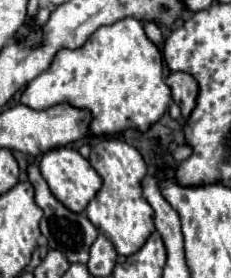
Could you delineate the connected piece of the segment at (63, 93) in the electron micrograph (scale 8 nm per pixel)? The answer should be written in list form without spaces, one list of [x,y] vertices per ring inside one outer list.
[[[125,17],[111,27],[99,27],[89,41],[79,49],[61,49],[47,71],[33,79],[21,95],[21,103],[31,109],[47,109],[57,103],[69,103],[75,107],[87,107],[93,113],[91,133],[115,133],[129,127],[147,129],[157,123],[171,103],[171,91],[163,79],[163,57],[157,45],[145,35],[143,23],[133,17]]]

